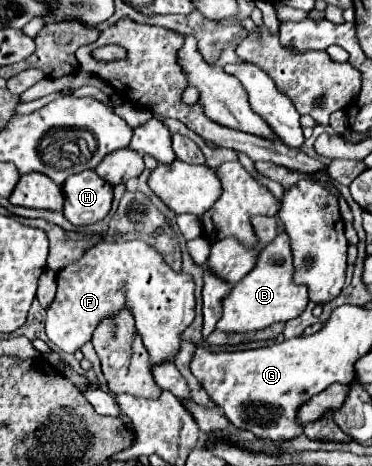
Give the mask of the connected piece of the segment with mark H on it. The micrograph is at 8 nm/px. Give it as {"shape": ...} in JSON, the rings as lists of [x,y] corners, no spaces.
{"shape":[[[84,170],[66,178],[64,186],[64,216],[74,226],[94,224],[106,218],[112,206],[112,186],[94,170]]]}

